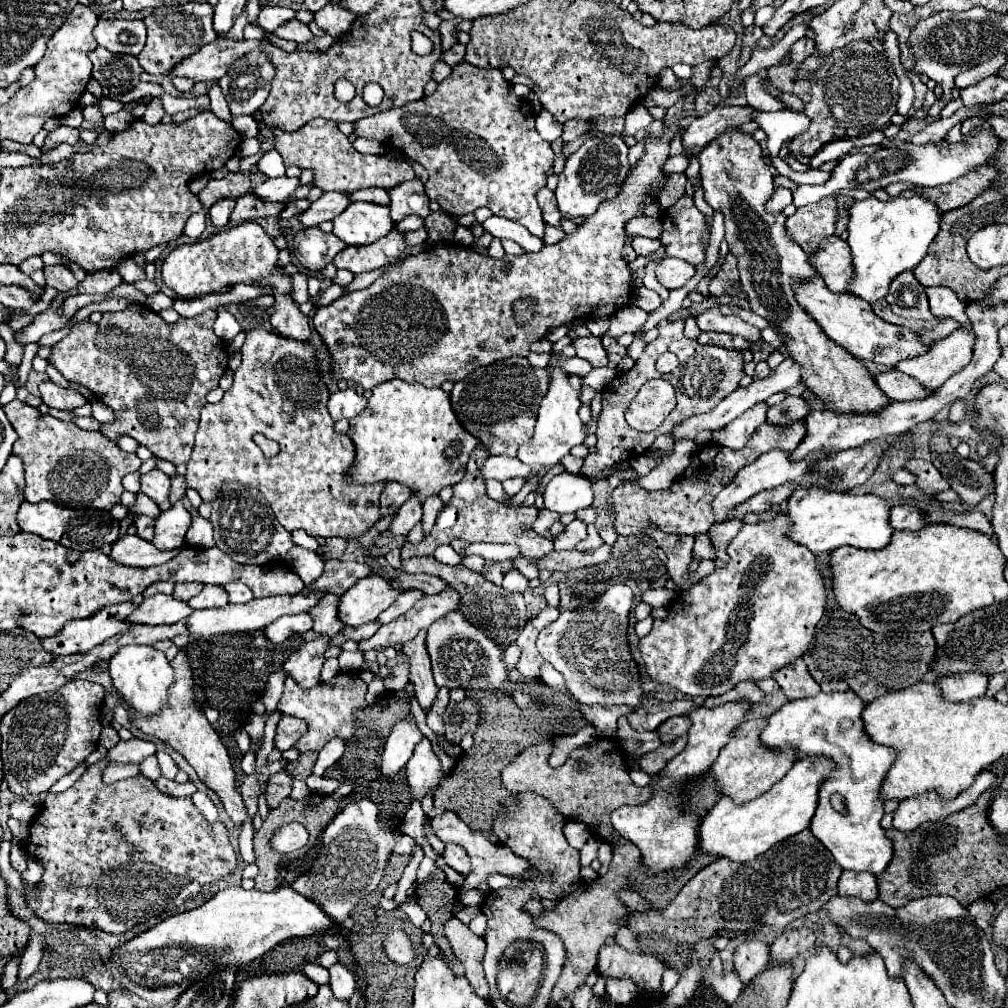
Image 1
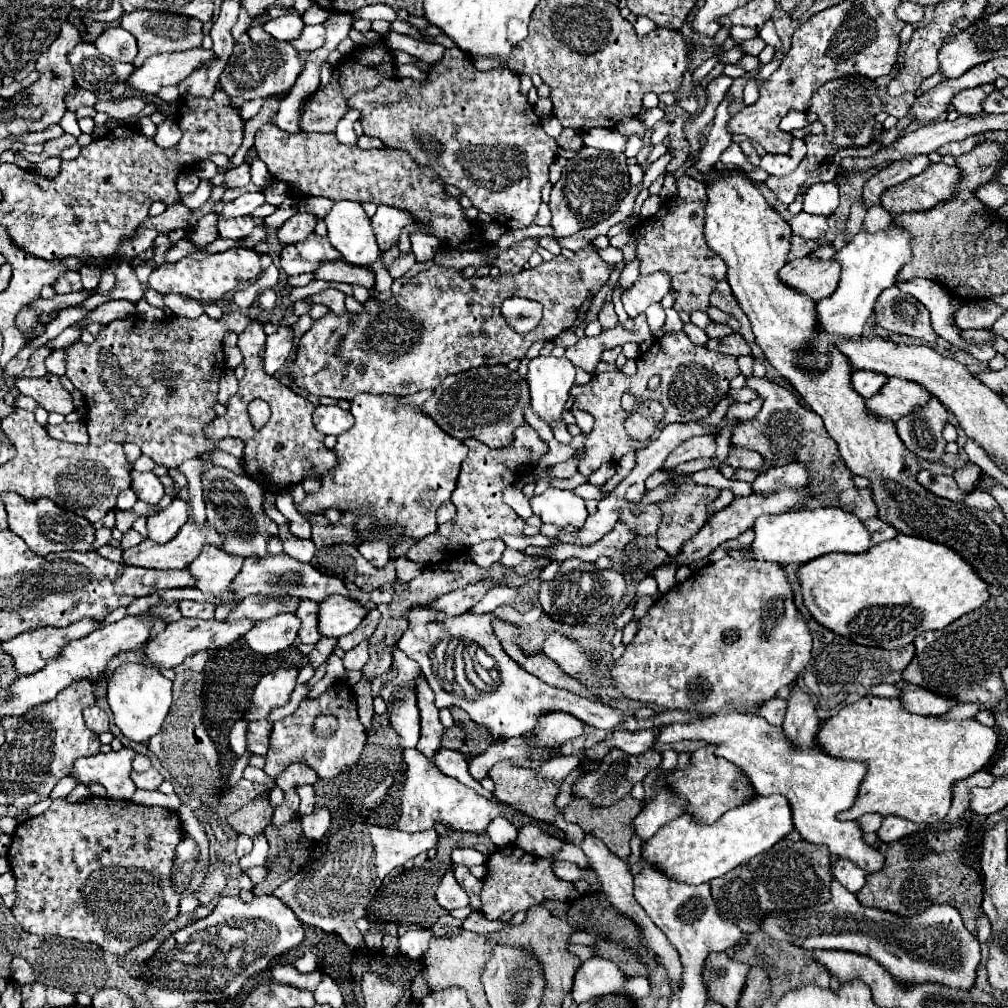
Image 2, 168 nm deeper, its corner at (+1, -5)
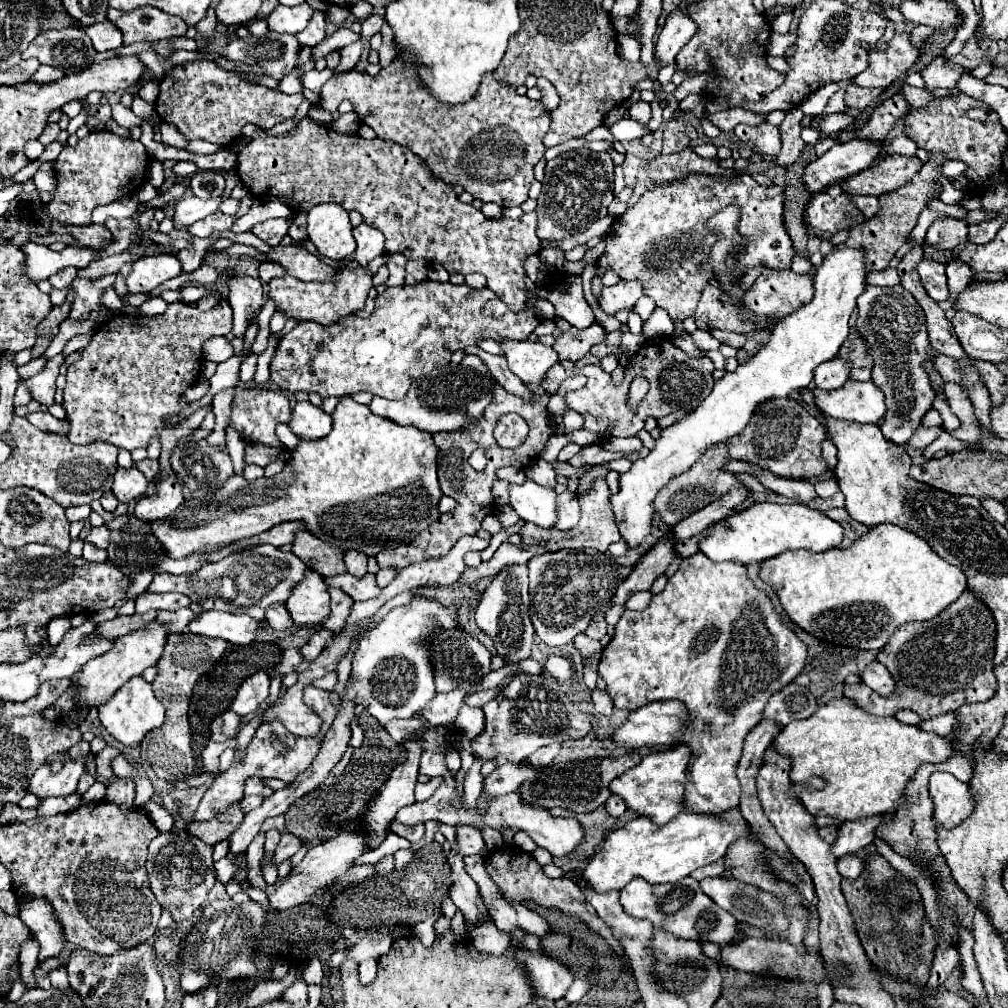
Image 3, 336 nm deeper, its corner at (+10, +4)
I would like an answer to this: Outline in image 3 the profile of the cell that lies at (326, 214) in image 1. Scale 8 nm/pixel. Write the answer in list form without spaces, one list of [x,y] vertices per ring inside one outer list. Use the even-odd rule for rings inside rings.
[[[268,219],[268,221],[262,221],[258,225],[252,227],[252,233],[256,237],[260,237],[264,243],[276,247],[282,243],[284,235],[288,233],[288,227],[290,227],[290,219]]]

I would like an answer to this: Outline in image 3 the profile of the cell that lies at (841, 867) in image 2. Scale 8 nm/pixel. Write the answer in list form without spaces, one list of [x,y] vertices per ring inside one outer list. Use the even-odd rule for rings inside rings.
[[[874,815],[874,817],[844,823],[838,829],[838,837],[836,837],[834,845],[832,845],[832,855],[836,859],[840,859],[840,857],[844,857],[848,853],[856,853],[856,851],[864,849],[868,843],[874,843],[874,839],[876,839],[874,829],[878,827],[880,821],[882,821],[882,815]]]

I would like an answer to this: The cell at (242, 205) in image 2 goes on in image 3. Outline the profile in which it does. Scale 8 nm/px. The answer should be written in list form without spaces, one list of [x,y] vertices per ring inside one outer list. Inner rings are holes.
[[[218,195],[218,197],[210,197],[210,199],[200,199],[200,197],[182,197],[174,209],[184,209],[184,215],[182,213],[176,213],[174,215],[174,225],[176,229],[186,229],[190,227],[192,223],[196,223],[198,219],[204,219],[206,215],[210,213],[216,213],[220,209],[220,205],[226,201],[224,195]]]

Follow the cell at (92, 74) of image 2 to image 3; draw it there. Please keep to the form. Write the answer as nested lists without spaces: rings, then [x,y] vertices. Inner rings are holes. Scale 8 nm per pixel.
[[[60,29],[42,31],[30,47],[22,53],[22,59],[36,57],[42,65],[62,69],[64,73],[76,73],[94,63],[98,51],[92,49],[92,41],[84,29]]]

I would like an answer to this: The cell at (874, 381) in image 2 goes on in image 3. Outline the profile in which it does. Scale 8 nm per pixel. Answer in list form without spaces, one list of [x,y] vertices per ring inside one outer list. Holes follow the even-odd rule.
[[[830,359],[822,365],[818,365],[818,369],[814,369],[814,385],[818,389],[838,389],[844,383],[850,381],[850,371],[852,371],[852,363],[846,359]]]

